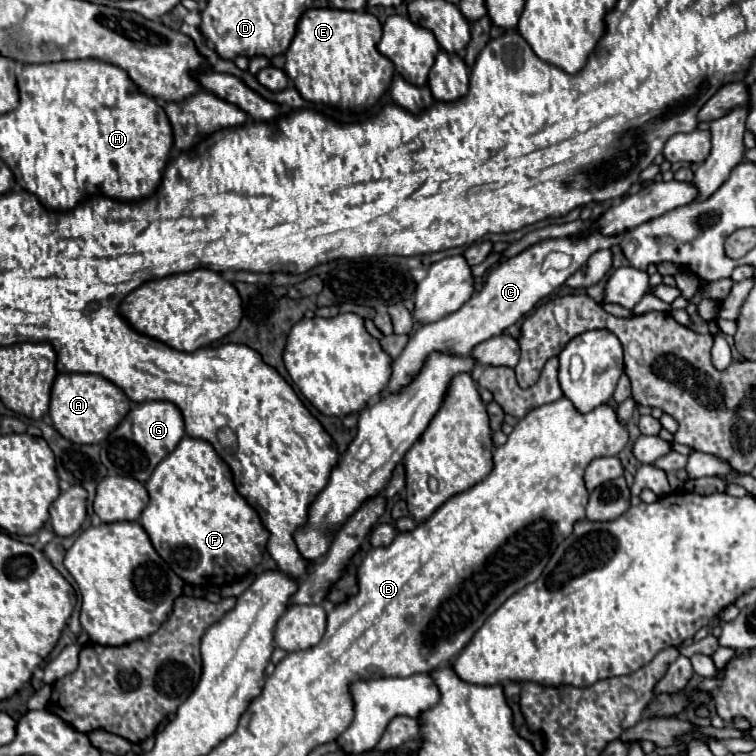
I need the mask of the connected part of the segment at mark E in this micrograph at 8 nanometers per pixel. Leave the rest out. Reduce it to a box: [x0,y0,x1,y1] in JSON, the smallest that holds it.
[284,8,394,112]

